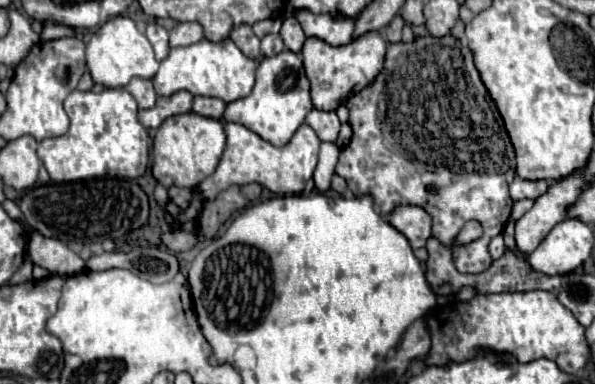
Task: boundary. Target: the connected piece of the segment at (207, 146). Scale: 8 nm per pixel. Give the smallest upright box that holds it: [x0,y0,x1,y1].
[152,113,226,189]

